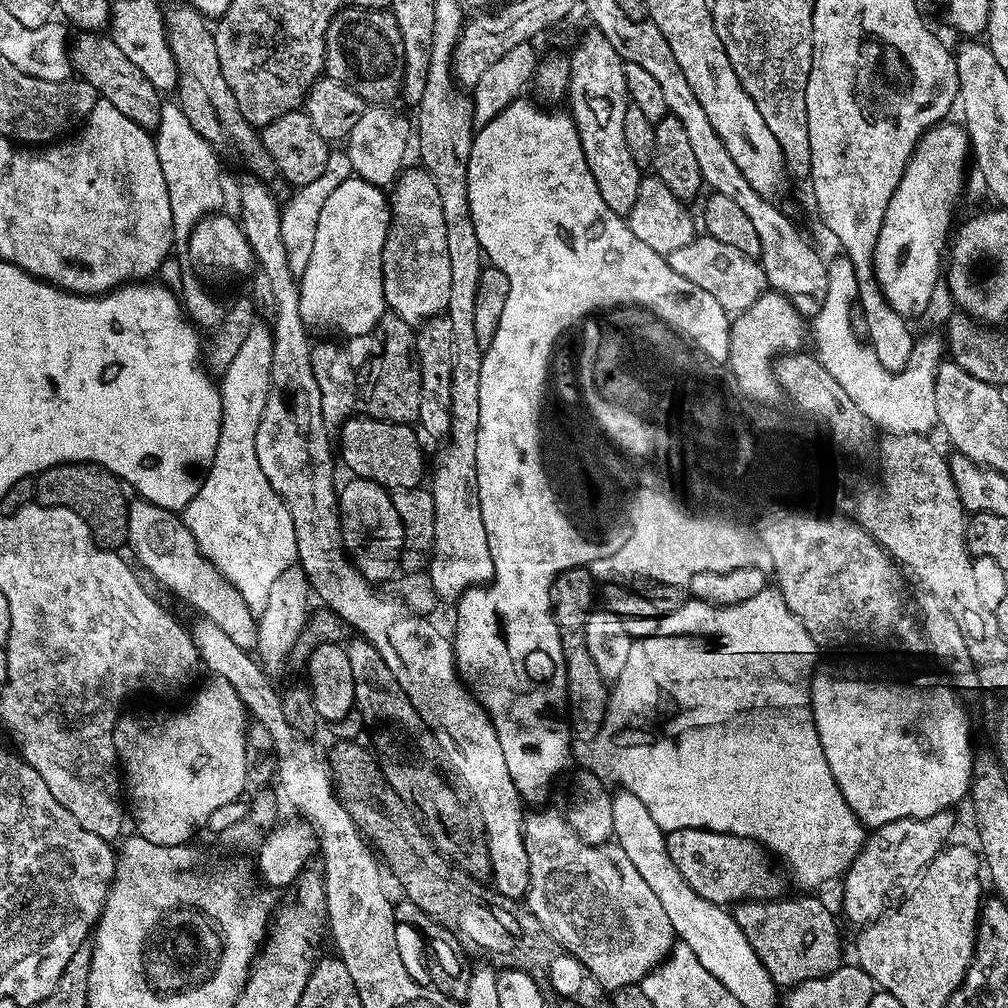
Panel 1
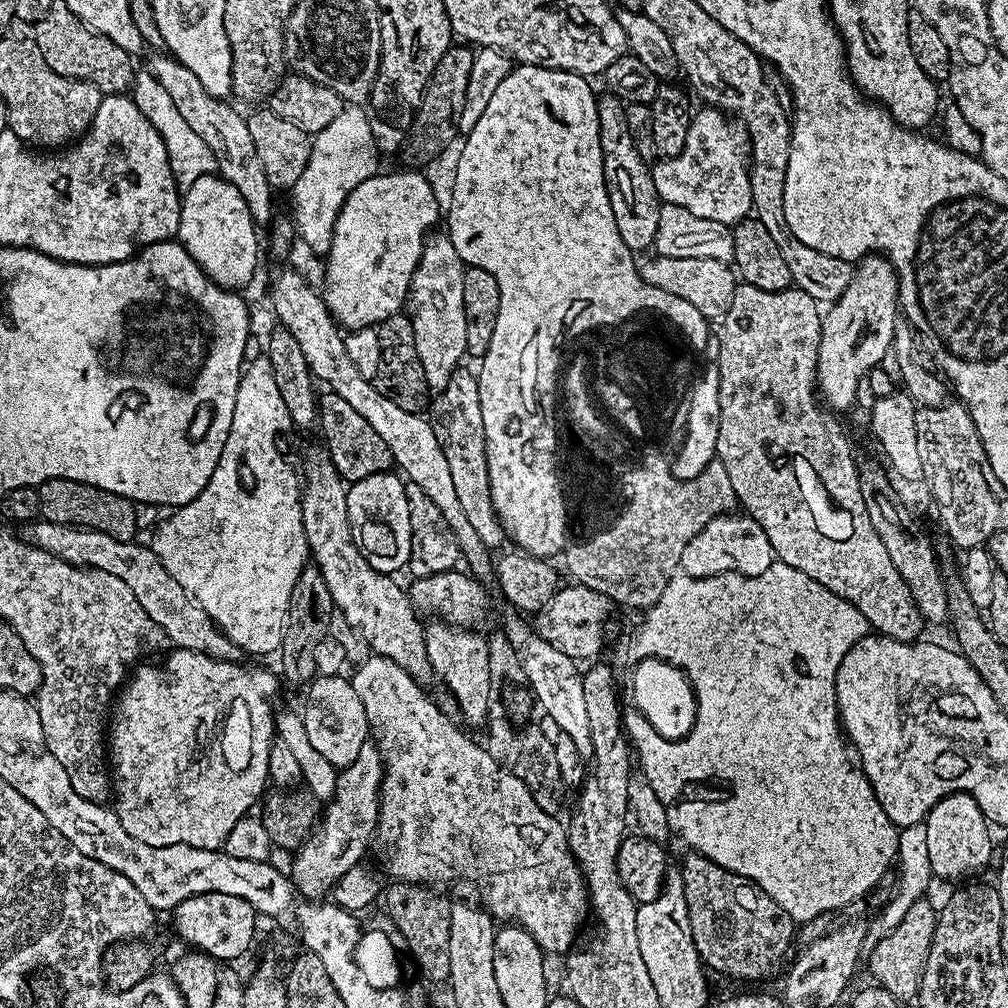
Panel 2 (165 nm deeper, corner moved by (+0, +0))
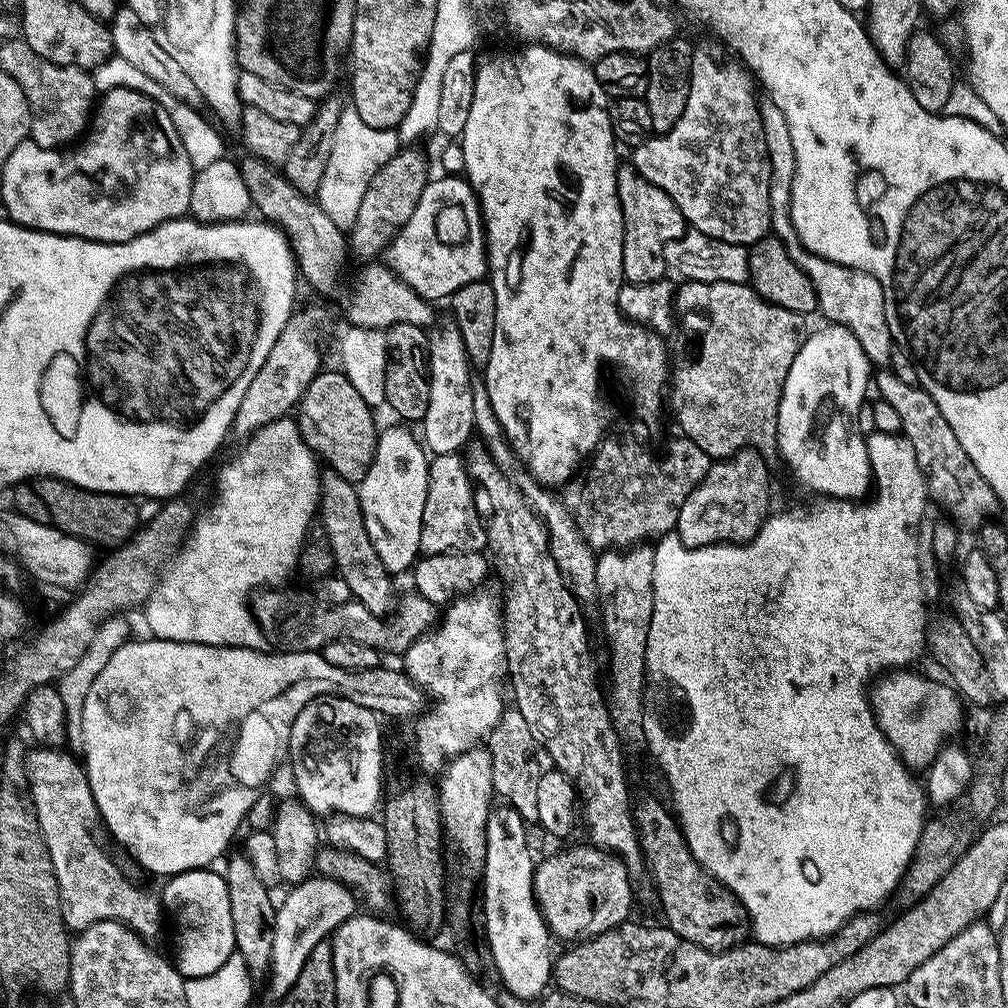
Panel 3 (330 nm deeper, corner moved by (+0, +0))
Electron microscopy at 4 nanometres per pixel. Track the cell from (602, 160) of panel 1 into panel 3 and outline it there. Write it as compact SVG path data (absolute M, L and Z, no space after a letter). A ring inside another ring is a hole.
M624 162L616 170L618 202L624 215L624 241L622 242L622 266L624 279L629 284L652 284L666 276L664 248L671 240L677 240L686 231L686 221L678 206L658 186L651 184L630 162Z

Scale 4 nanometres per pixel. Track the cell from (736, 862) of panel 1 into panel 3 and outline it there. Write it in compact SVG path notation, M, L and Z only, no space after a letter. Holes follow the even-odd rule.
M588 842L546 857L533 869L536 903L555 939L583 943L629 919L632 912L632 875L622 859Z

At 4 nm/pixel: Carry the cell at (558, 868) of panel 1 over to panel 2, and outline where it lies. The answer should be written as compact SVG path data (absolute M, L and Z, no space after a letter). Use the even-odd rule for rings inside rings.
M372 654L353 670L355 672L354 674L351 673L350 676L351 686L354 688L354 694L357 694L358 698L361 699L363 709L366 710L369 731L375 740L384 766L384 776L380 788L379 820L375 824L374 834L369 844L371 855L374 854L375 858L378 859L377 865L382 870L384 868L385 872L392 876L391 879L403 883L444 886L440 884L464 879L468 882L479 882L482 888L483 901L481 903L485 911L491 913L495 919L504 920L502 922L515 922L519 927L524 928L547 955L561 954L562 956L570 952L577 941L578 929L581 928L586 914L589 915L590 905L583 872L568 850L568 834L565 825L562 822L560 824L558 822L560 820L556 816L542 811L528 786L497 762L494 756L489 754L485 745L479 743L477 745L465 734L464 731L466 730L463 727L458 728L438 708L437 704L428 698L423 691L425 689L419 682L402 666L396 664L394 660Z

